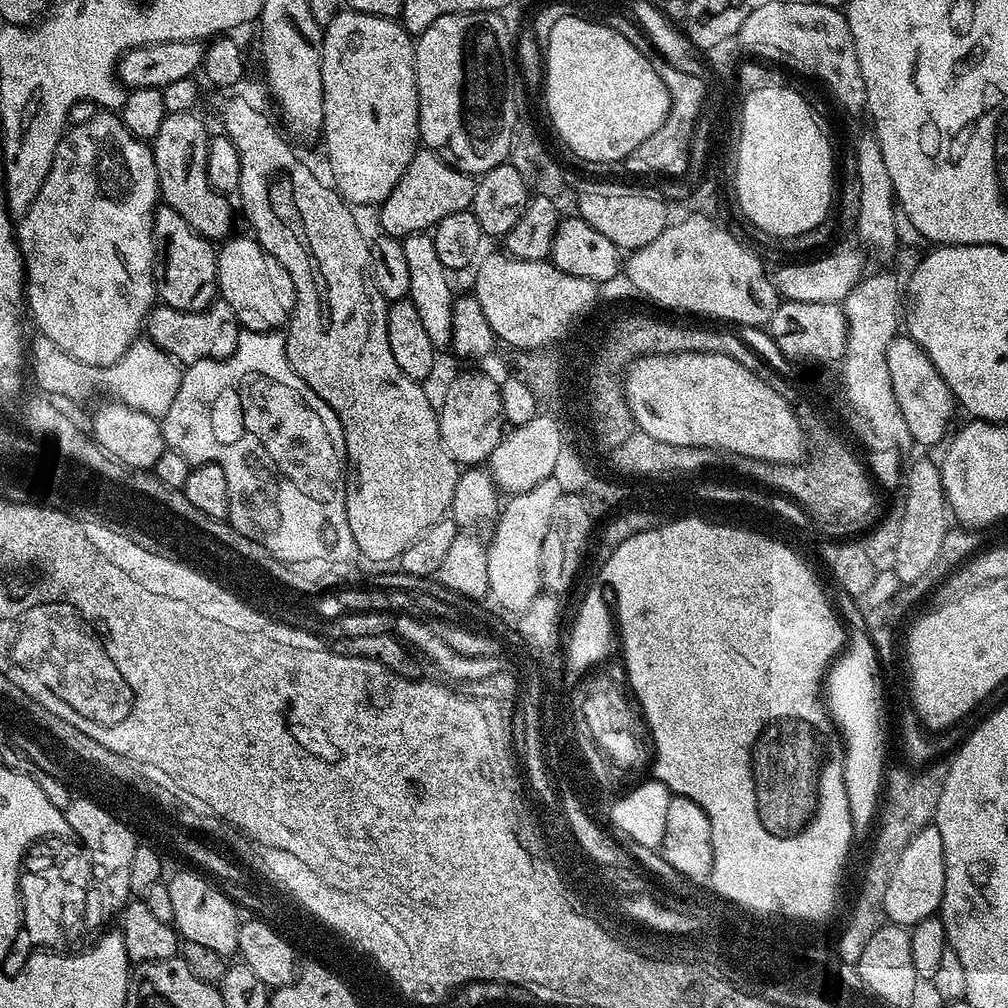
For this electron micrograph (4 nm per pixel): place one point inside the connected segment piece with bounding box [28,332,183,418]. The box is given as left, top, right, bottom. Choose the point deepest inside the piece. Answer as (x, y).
(146, 378)

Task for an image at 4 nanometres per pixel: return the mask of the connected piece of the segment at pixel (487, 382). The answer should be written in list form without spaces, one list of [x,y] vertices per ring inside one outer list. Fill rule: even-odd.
[[[466,372],[452,379],[438,408],[439,432],[444,448],[456,463],[476,466],[485,463],[504,437],[501,383],[480,372]]]

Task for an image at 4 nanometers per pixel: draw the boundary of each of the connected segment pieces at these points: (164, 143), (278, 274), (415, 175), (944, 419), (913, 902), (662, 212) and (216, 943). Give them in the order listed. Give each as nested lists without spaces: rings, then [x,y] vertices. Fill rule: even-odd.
[[[196,112],[168,114],[150,147],[154,154],[154,166],[158,166],[160,200],[167,207],[178,210],[178,214],[182,214],[182,218],[186,218],[198,234],[207,240],[220,242],[233,231],[232,208],[228,205],[229,197],[221,196],[210,186],[210,178],[206,174],[210,132],[204,129],[198,117]]]
[[[251,235],[235,236],[225,239],[216,253],[219,299],[228,304],[230,310],[234,310],[241,329],[249,332],[275,332],[283,329],[296,308],[294,282],[286,266],[282,266],[282,262],[278,262],[278,258],[274,258],[274,254],[267,252]]]
[[[417,151],[416,157],[406,166],[406,176],[390,190],[390,194],[379,205],[380,229],[385,236],[403,238],[416,232],[428,232],[446,214],[471,209],[477,177],[458,171],[440,159],[435,152]],[[436,176],[436,180],[434,177]]]
[[[897,334],[890,346],[886,346],[886,367],[890,370],[894,395],[913,441],[917,445],[936,444],[940,439],[943,441],[949,435],[948,423],[951,422],[952,415],[958,412],[958,405],[950,386],[946,386],[942,374],[938,374],[934,362],[930,362],[922,346],[918,346],[918,342],[914,342],[906,334]]]
[[[935,823],[927,824],[910,842],[906,850],[898,854],[894,870],[886,882],[884,915],[891,923],[911,929],[912,925],[937,915],[946,890],[946,850],[942,846],[942,834],[938,834]]]
[[[592,180],[577,190],[576,208],[580,219],[590,222],[598,234],[610,238],[610,242],[621,250],[649,246],[670,224],[667,202],[658,193],[636,184],[607,184],[604,180]]]
[[[192,871],[180,872],[173,880],[167,881],[170,906],[174,909],[172,924],[185,941],[198,942],[198,946],[207,946],[209,950],[214,950],[214,954],[231,957],[231,952],[233,955],[238,949],[240,934],[241,921],[236,920],[237,905],[223,887],[215,888],[216,884],[207,875]]]

